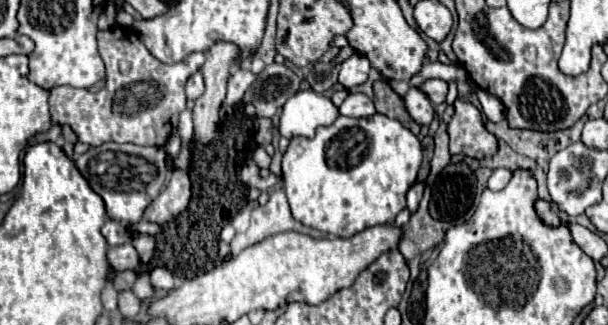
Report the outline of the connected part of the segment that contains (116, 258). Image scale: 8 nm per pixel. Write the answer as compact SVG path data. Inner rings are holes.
M122 244L122 246L108 248L108 262L116 272L136 270L140 264L140 256L132 244Z

